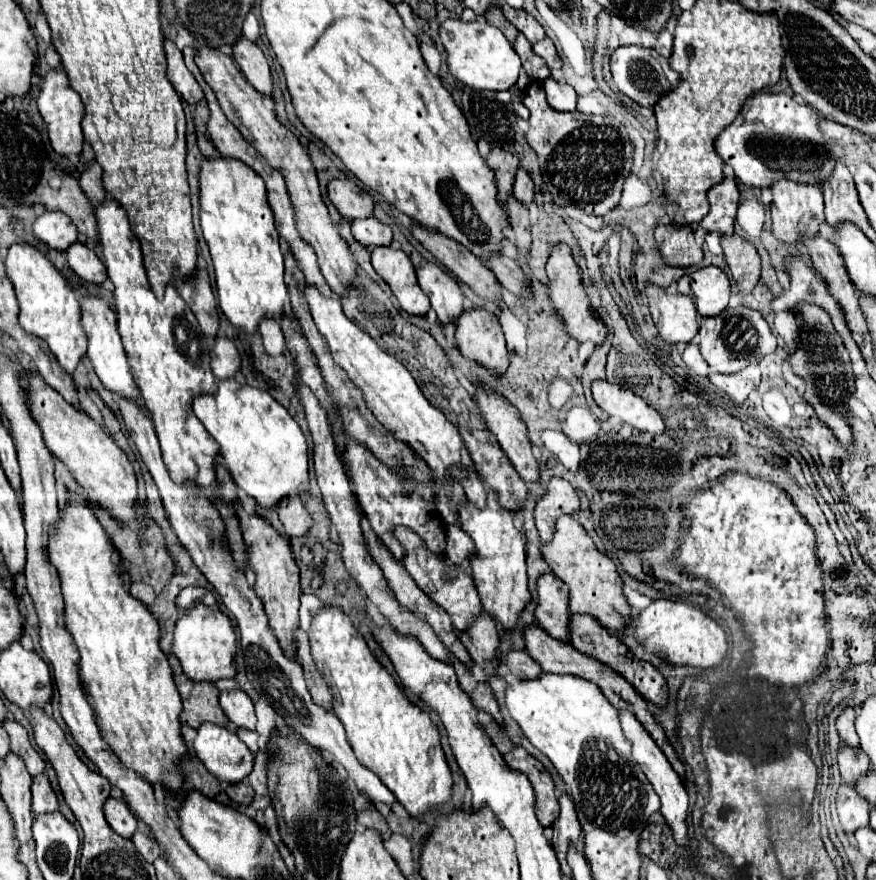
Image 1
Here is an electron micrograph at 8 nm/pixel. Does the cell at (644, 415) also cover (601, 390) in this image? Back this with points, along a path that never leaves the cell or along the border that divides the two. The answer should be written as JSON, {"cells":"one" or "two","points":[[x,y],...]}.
{"cells":"one","points":[[621,407]]}

